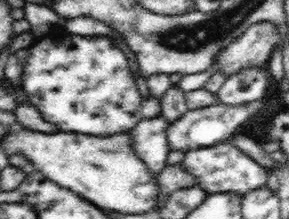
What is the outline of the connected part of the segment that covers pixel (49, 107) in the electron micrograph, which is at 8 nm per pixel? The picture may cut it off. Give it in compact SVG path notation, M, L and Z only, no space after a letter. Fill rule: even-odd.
M70 34L43 40L38 38L30 45L28 60L21 74L19 87L24 90L31 104L46 122L56 124L59 131L112 136L118 132L129 132L145 118L142 112L142 97L136 87L135 77L130 71L126 54L108 37L102 35L80 36Z

